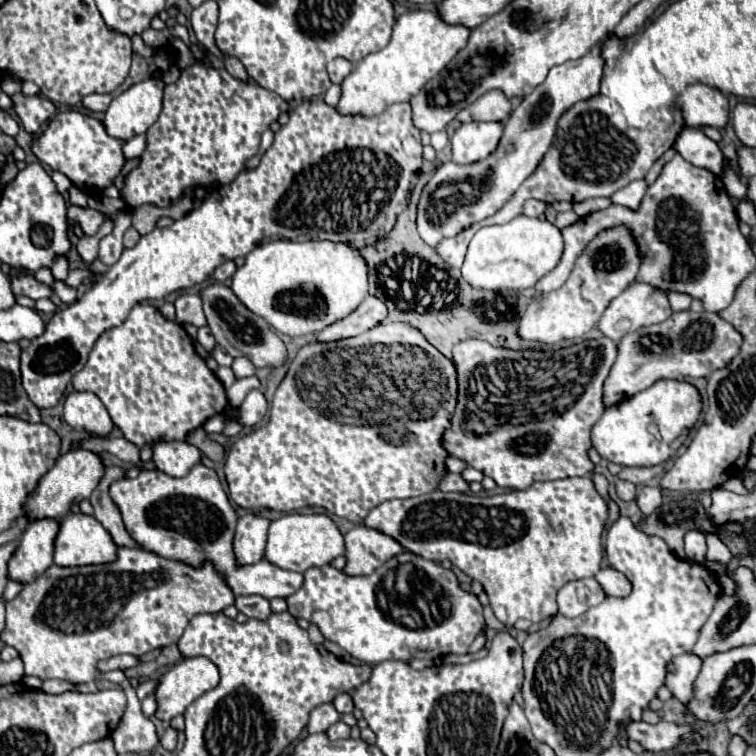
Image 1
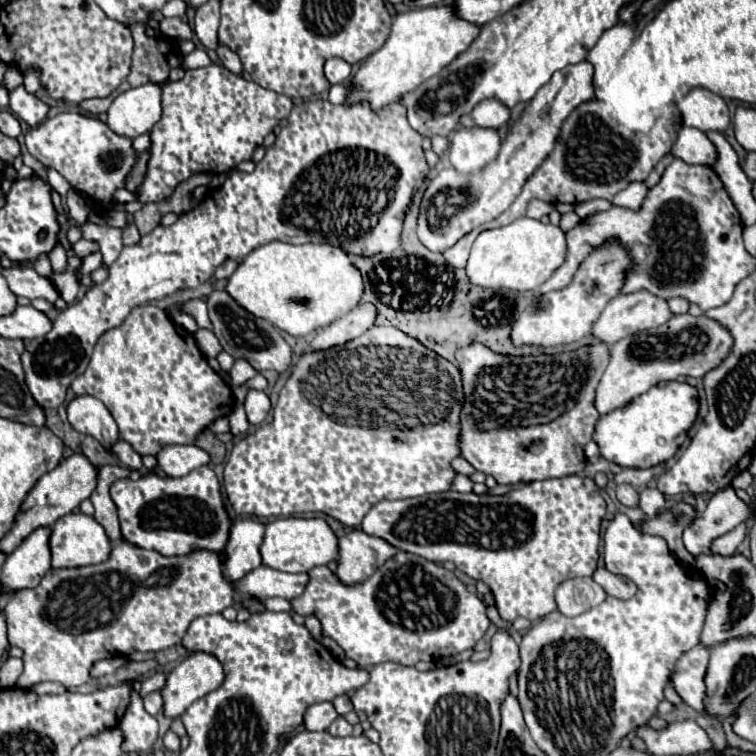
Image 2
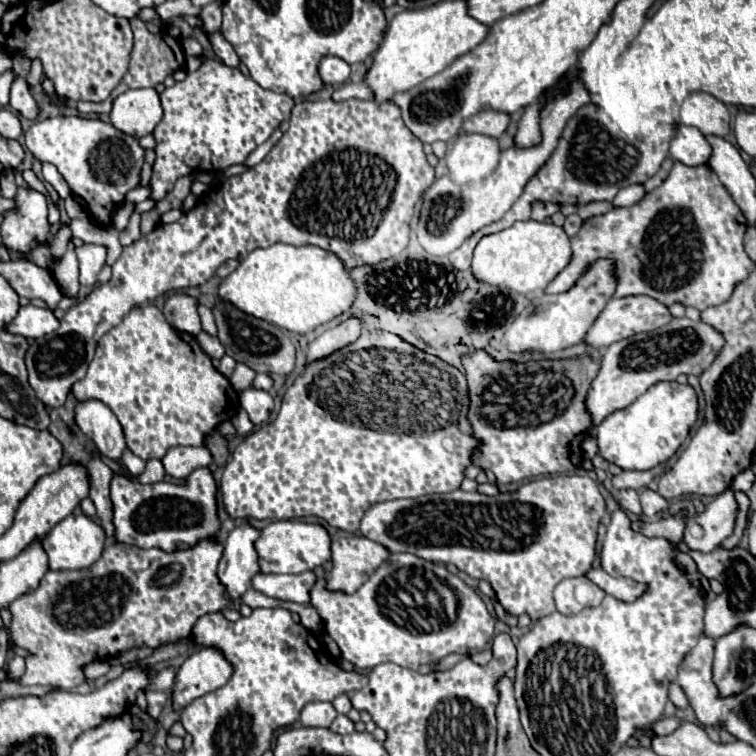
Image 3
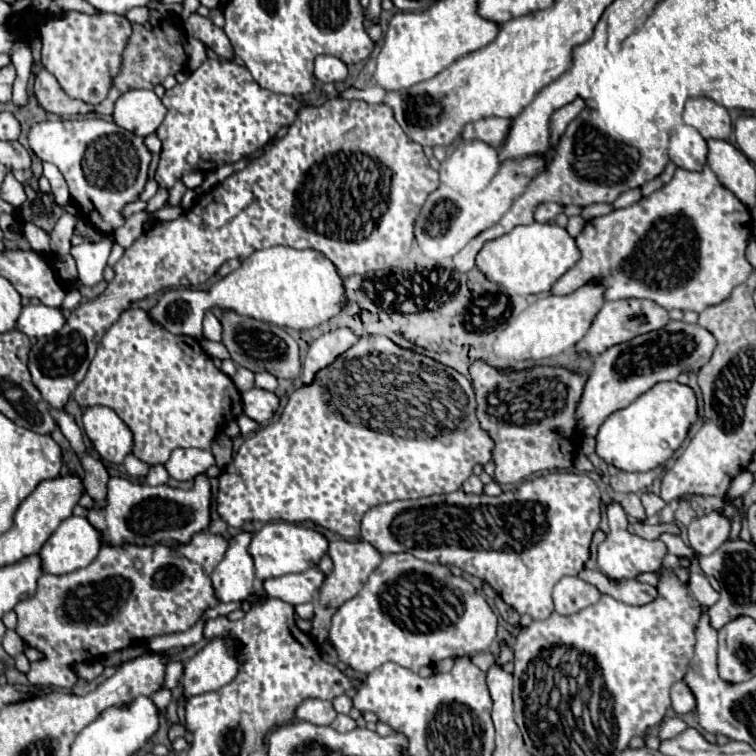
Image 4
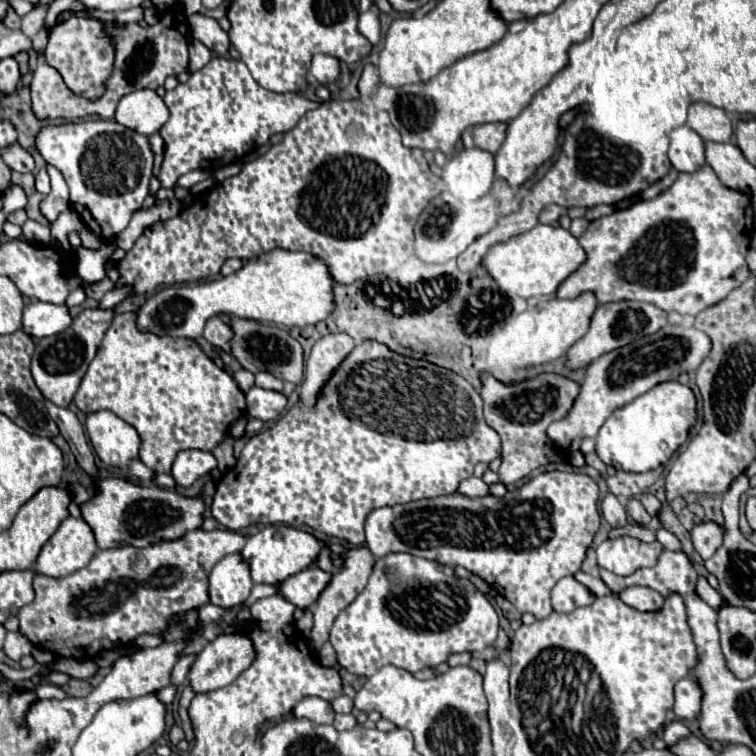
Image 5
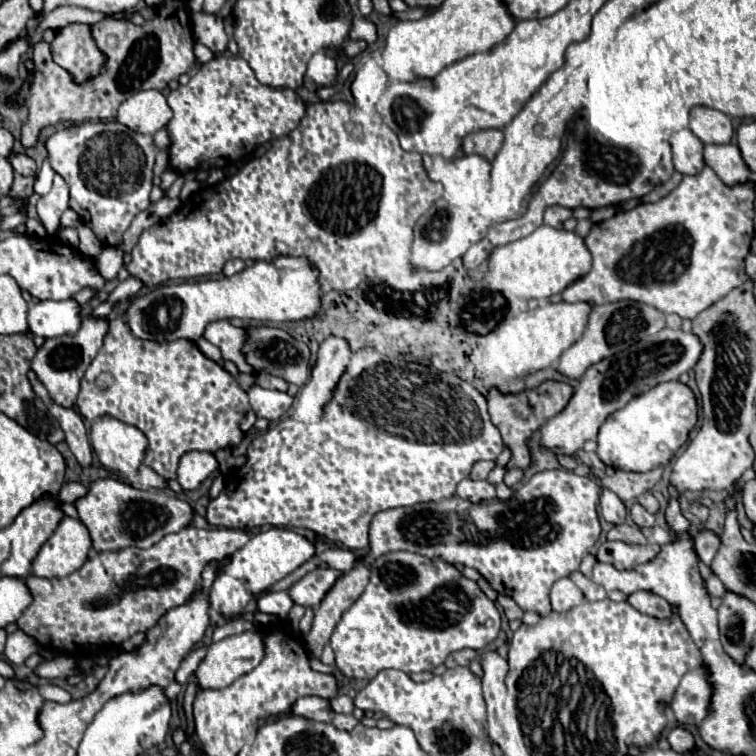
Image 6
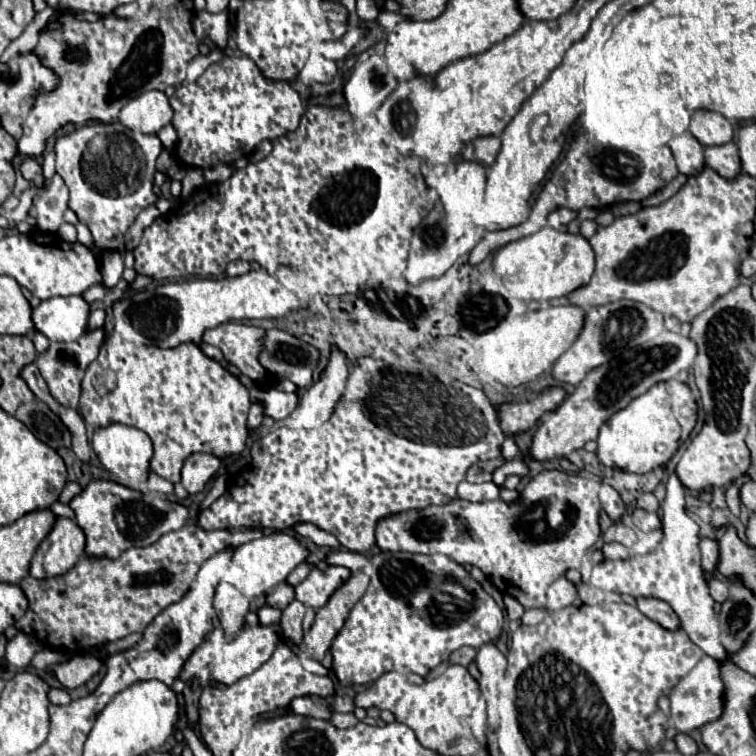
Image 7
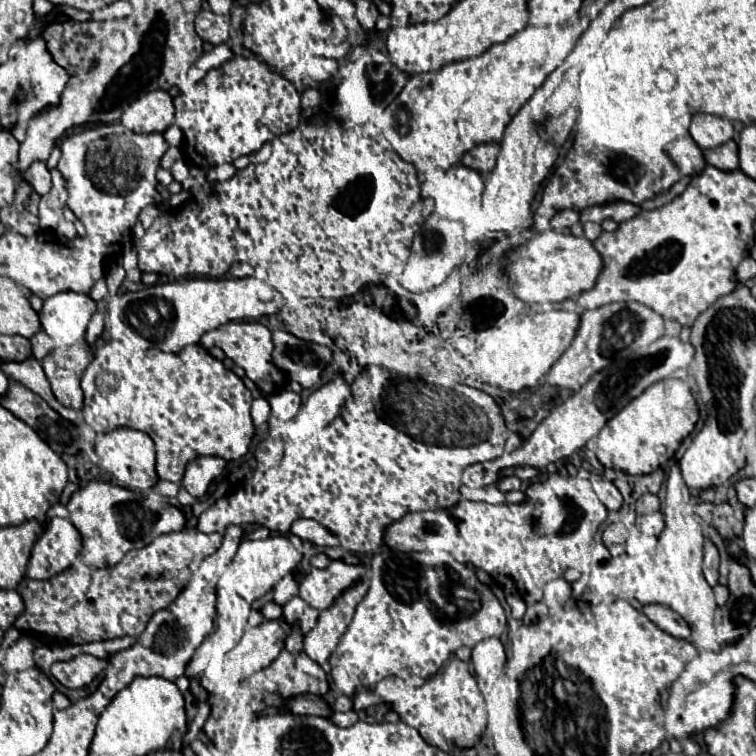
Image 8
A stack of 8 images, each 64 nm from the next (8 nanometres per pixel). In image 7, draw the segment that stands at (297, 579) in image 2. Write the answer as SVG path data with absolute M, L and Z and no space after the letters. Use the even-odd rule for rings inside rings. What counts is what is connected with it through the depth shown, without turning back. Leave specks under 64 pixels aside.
M328 566L324 572L314 567L306 576L306 580L302 580L294 588L296 600L310 608L322 608L328 602L328 598L334 594L334 590L344 580L348 580L348 576L350 576L350 570L342 566Z

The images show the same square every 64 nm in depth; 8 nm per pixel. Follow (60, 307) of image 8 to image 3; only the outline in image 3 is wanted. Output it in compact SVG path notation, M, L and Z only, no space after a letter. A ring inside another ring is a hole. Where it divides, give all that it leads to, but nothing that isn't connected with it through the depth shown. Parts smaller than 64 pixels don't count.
M32 304L22 306L12 322L4 326L10 334L20 334L24 338L40 338L58 328L58 318L52 314L50 308L36 308Z

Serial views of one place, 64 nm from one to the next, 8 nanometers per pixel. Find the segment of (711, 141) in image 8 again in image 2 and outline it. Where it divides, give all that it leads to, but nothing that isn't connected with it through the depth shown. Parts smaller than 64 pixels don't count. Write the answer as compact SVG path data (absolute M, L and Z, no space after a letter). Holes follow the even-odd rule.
M692 88L682 98L680 116L684 126L692 126L702 132L724 132L730 124L730 112L724 98L706 88Z

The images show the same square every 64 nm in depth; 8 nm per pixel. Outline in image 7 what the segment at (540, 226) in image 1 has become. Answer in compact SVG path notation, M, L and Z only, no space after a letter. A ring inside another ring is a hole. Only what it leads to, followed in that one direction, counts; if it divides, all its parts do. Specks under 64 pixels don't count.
M544 226L536 234L498 248L492 268L514 298L524 302L552 300L568 296L572 290L588 284L594 272L594 252L584 236Z

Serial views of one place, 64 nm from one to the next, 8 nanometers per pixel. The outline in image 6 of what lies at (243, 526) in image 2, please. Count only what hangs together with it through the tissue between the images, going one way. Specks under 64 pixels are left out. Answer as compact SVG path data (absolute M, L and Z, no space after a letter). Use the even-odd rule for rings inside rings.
M220 568L216 572L216 578L212 582L210 596L208 596L212 610L224 614L226 618L234 618L244 610L244 606L248 604L250 598L252 598L252 594L248 592L248 588L244 586L242 580L226 574L224 568Z

